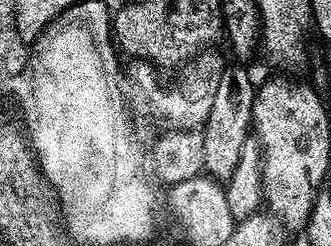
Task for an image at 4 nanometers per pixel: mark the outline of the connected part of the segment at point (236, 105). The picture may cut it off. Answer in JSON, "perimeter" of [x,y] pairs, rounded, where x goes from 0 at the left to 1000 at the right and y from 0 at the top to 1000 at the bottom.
{"perimeter":[[[704,256],[680,276],[674,305],[662,305],[662,358],[650,382],[650,419],[637,431],[637,467],[625,467],[610,537],[616,699],[650,736],[689,740],[695,711],[710,695],[710,663],[722,663],[722,614],[734,614],[734,581],[755,569],[764,500],[764,386],[770,329],[752,317],[743,268]]]}

